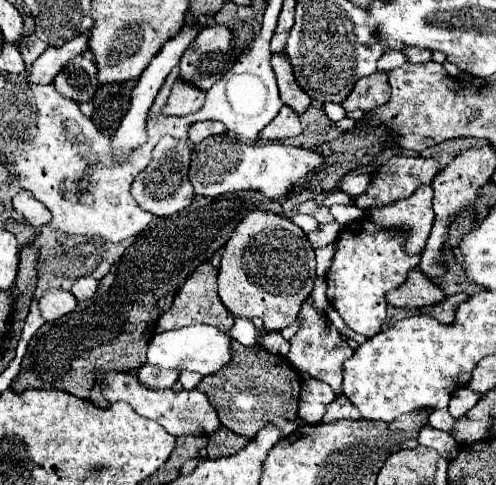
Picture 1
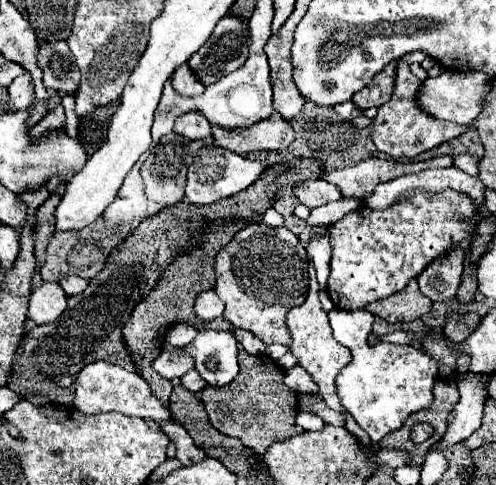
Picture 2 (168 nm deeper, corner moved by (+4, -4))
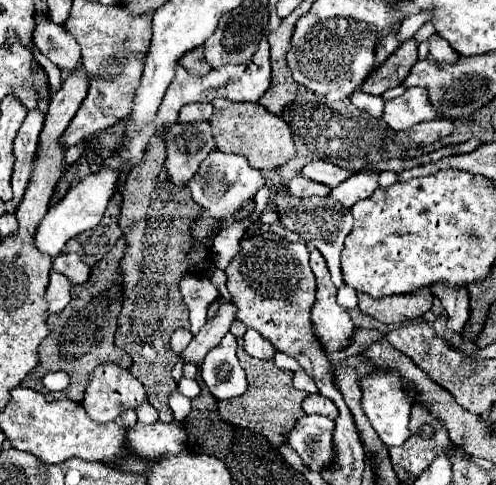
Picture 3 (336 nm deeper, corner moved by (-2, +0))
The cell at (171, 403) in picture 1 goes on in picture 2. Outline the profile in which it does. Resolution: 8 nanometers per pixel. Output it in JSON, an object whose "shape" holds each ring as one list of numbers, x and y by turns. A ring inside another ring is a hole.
{"shape":[[95,361,83,367,79,377,75,379,77,391,73,399,73,407,85,415,97,415,97,413,107,413,107,411,117,411,129,417,139,417,139,419,149,419,153,423,163,423,163,421,173,421,173,413,161,405,161,401,149,391,149,385,141,375,135,371,127,371,119,365,105,363,105,361]]}

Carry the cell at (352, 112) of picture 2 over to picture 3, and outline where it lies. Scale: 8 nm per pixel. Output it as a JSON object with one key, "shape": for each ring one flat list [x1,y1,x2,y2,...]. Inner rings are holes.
{"shape":[[355,91,351,95,351,103,357,109,369,113,371,117,381,117,381,113,383,113,383,99,381,97,375,97,375,95,367,95,363,91]]}

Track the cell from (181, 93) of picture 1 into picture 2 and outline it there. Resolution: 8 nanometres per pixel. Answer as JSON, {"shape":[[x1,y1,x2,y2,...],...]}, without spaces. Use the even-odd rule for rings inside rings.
{"shape":[[187,63,173,73,171,83,177,89,177,93,185,95,185,97,195,97,195,95,201,95,201,91,205,91,203,83,195,77,195,73,191,71,191,67]]}

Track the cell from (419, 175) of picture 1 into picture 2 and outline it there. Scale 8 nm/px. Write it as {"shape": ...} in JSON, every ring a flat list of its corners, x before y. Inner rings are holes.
{"shape":[[433,157,427,161,419,163,397,163,397,161,387,161,387,159,365,159,359,161,357,165,345,167,345,169,333,169,333,171,323,171,321,179,331,181,337,185,343,193,343,197,357,197,357,199,367,199,373,189,399,175,407,173,419,173,429,167,451,167,453,157]]}

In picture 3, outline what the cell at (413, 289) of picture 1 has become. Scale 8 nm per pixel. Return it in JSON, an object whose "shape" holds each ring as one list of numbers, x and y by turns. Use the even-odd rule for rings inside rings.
{"shape":[[421,287,411,295,393,295,383,299,371,299,363,293,357,293,357,297,359,309,363,313,373,315,381,323,403,323,409,319,417,319,433,305,433,295,427,287]]}

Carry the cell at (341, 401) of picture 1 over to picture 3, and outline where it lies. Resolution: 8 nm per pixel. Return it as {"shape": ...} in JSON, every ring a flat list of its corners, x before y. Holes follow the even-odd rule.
{"shape":[[321,393,307,395,307,397,303,399,303,411,305,411,305,413,319,413,319,415,325,415,325,417,329,417,329,419,337,419,337,415,339,415,335,403,331,403,331,399,323,397]]}

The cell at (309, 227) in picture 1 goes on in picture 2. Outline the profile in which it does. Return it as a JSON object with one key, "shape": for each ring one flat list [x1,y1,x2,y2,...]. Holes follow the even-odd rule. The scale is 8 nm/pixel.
{"shape":[[270,207,263,215,262,223,270,227,282,227,284,218,274,208]]}

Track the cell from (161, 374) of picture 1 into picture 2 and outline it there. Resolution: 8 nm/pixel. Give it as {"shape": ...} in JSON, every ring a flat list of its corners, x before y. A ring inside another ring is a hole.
{"shape":[[163,351,155,361,153,367,157,373,161,373,165,379,173,379,173,377,183,377,189,369,195,367,193,357,179,351]]}

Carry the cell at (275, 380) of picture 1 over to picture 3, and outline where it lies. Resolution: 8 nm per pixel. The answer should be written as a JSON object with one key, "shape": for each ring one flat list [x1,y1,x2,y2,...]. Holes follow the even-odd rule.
{"shape":[[243,339,239,341,239,363,247,373,247,393,235,399,225,399,219,401,219,415,221,419,227,419,227,423,237,425,237,427,245,427,251,429,263,437,267,437,271,443,275,445,283,445,287,439,287,431,291,431,291,427,297,423,297,419,301,419,305,415,305,411,301,409,301,401,303,401,303,391,297,391,291,385,291,371,283,371,279,367,275,367,273,359,255,359,251,355,245,353,243,349]]}

